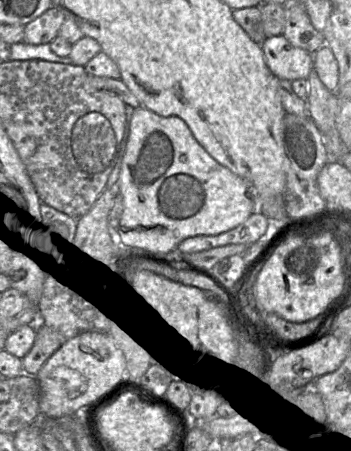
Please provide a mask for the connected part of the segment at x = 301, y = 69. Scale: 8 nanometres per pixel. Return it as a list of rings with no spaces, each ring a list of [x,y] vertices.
[[[283,35],[267,38],[261,45],[270,71],[281,80],[307,79],[313,69],[313,54],[293,46]]]

